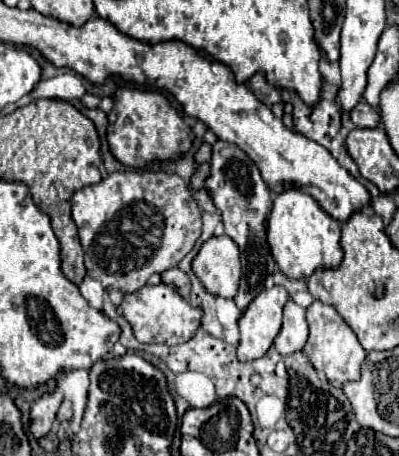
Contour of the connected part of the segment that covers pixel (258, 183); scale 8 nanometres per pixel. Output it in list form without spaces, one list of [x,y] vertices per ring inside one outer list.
[[[216,141],[212,147],[212,175],[206,181],[206,189],[210,189],[212,199],[222,213],[222,223],[226,227],[226,235],[238,245],[242,257],[242,281],[238,295],[234,297],[240,309],[246,309],[252,297],[264,289],[268,275],[274,273],[274,257],[270,253],[270,245],[266,241],[268,215],[272,211],[272,193],[264,179],[260,177],[254,161],[234,143]]]

